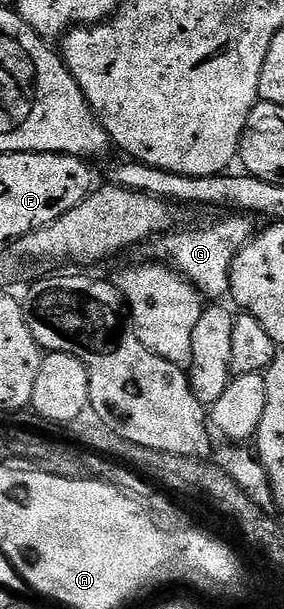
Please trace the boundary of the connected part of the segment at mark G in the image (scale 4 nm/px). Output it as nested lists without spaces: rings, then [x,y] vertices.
[[[228,214],[225,220],[216,220],[205,228],[188,228],[185,232],[173,230],[157,239],[156,252],[184,279],[189,280],[201,297],[225,295],[228,292],[228,272],[234,258],[254,235],[254,227],[247,215]]]

